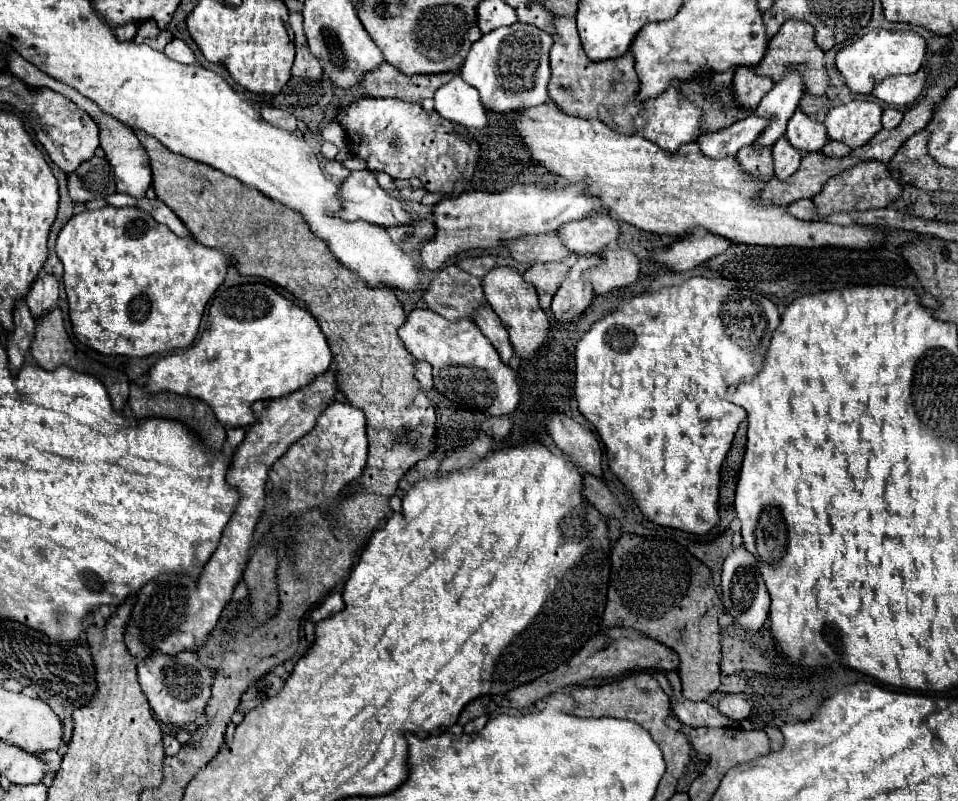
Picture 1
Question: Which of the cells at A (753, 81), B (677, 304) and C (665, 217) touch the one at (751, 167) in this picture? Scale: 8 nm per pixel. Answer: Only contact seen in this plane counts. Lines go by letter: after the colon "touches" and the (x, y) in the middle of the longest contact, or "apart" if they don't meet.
A: apart
B: apart
C: touches (747, 171)

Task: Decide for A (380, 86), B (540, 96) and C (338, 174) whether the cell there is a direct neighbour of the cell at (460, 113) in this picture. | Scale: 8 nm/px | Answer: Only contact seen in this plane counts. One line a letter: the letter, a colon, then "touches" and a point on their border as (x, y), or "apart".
A: touches (442, 85)
B: touches (475, 89)
C: apart

